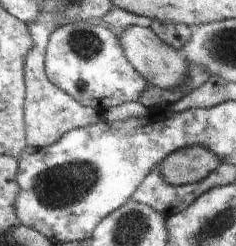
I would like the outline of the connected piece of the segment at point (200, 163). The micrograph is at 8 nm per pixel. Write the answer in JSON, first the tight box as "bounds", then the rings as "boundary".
{"bounds":[160,146,220,186],"boundary":[[[192,146],[173,151],[161,161],[160,167],[167,183],[183,186],[202,181],[220,164],[220,159],[208,149]]]}

